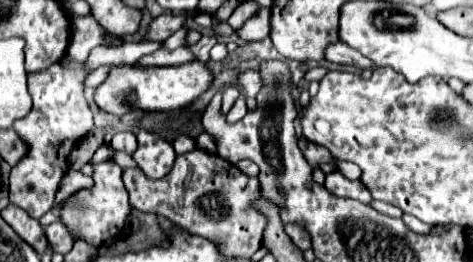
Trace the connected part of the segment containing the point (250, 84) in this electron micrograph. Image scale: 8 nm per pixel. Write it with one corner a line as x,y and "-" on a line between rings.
248,70
248,72
240,74
236,82
240,82
240,86
244,88
244,94
246,96
252,96
252,98
256,98
256,94
260,92
260,88
264,84
262,78
258,76
258,72
254,72
254,70

